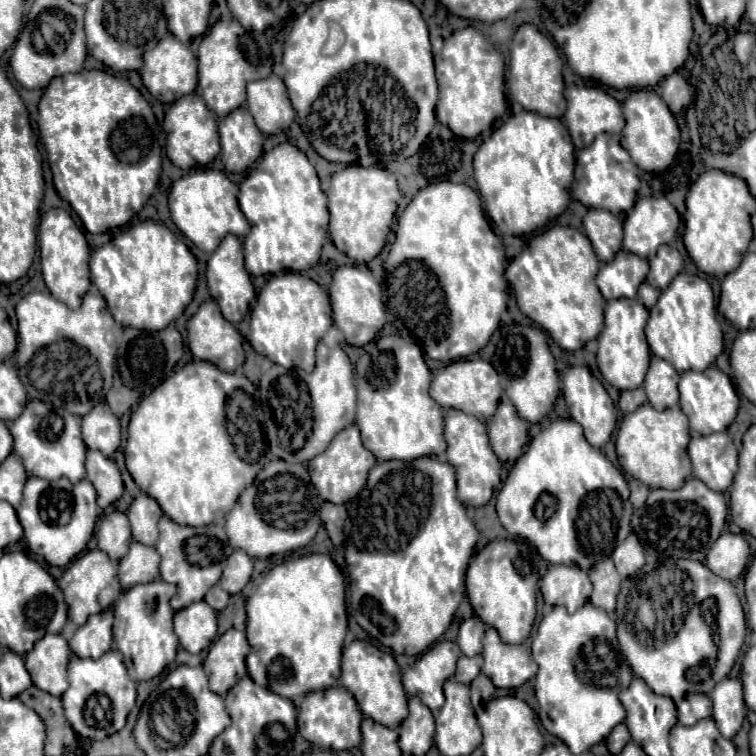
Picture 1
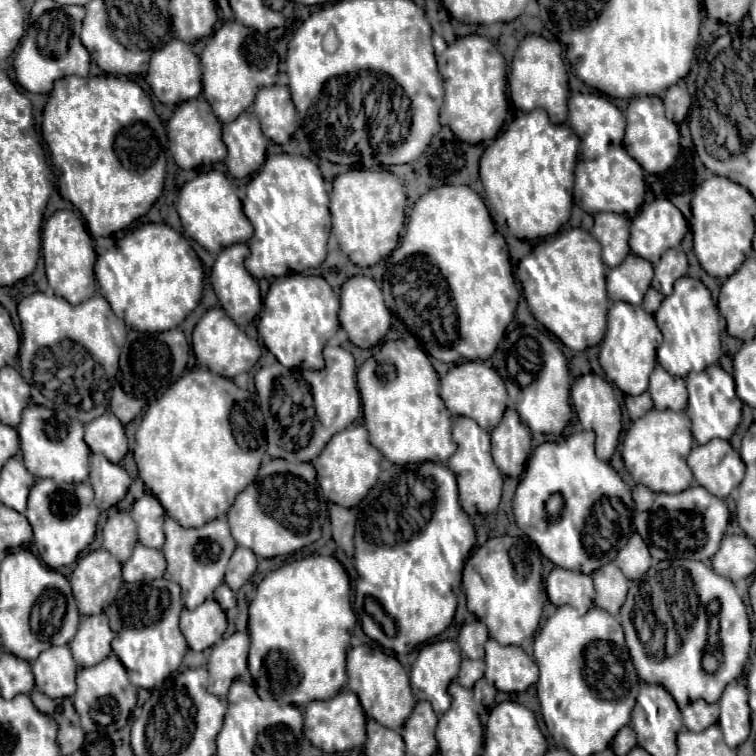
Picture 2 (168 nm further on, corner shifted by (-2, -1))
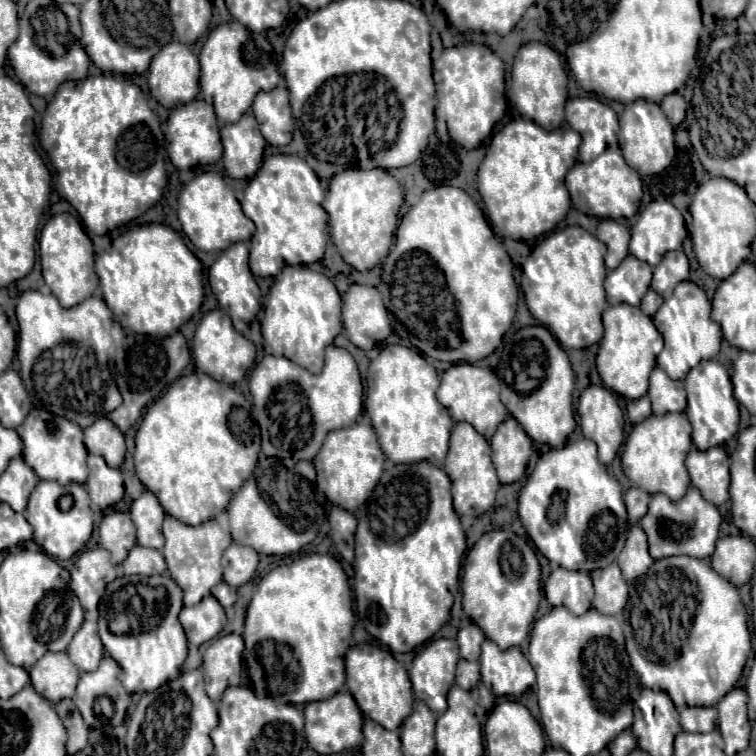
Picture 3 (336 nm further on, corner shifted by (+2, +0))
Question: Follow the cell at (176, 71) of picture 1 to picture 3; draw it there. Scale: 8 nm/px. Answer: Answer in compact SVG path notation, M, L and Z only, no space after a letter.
M169 42L157 56L153 56L149 66L149 90L151 96L165 108L179 108L191 102L199 94L199 60L197 56L181 42Z

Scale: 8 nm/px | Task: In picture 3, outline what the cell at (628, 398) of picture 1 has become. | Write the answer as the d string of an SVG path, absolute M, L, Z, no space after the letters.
M647 396L639 398L639 400L629 400L627 402L627 416L633 424L639 424L641 420L651 416L651 402Z

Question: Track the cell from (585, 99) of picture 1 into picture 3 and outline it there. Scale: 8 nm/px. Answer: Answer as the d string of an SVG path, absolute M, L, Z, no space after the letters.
M573 98L565 106L567 124L583 138L579 146L579 160L595 160L607 148L617 146L617 114L597 98Z

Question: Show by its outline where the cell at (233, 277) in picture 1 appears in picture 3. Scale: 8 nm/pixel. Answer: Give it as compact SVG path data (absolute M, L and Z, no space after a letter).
M237 242L219 254L215 264L209 268L209 284L211 284L213 294L219 300L219 308L223 312L227 312L233 320L241 322L243 326L247 326L255 320L257 312L261 310L261 290L259 290L259 286L257 286L257 282L249 270L249 248L247 248L247 244Z

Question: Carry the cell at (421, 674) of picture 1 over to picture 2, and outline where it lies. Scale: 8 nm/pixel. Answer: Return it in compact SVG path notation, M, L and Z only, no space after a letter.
M435 641L419 651L419 657L411 667L413 695L429 701L437 715L445 713L451 705L447 685L457 677L461 657L457 641Z

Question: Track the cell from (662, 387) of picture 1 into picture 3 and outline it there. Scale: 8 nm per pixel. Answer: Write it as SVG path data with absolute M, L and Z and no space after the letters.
M661 368L651 372L649 392L653 404L653 414L661 416L667 412L683 412L685 410L685 386L681 380L671 380Z

